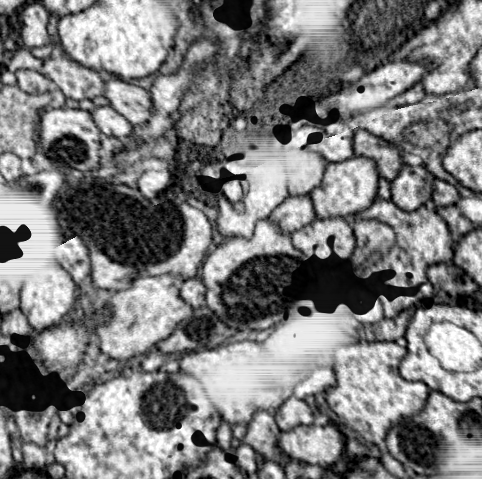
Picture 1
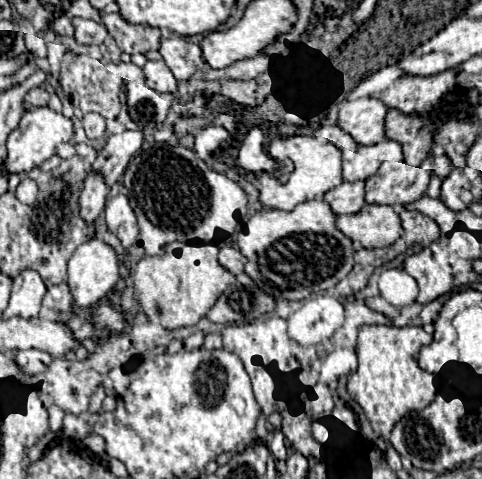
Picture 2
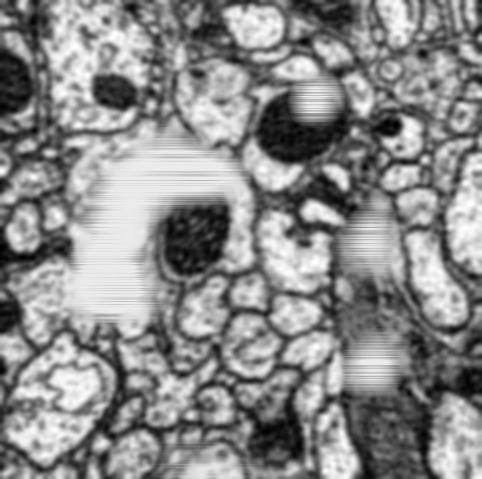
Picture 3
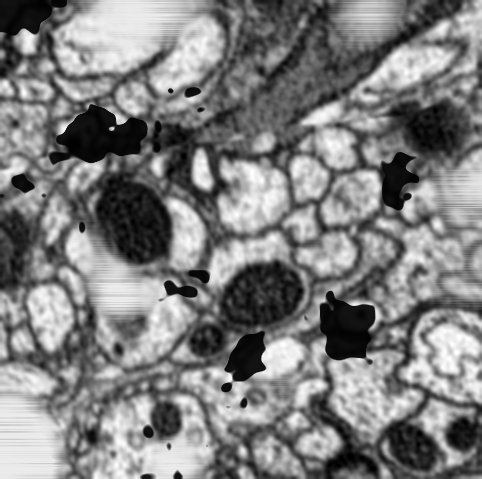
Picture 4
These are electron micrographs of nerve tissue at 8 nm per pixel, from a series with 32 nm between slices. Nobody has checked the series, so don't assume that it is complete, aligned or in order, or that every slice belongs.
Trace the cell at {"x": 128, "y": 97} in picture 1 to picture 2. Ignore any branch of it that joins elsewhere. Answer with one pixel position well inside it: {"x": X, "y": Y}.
{"x": 182, "y": 57}

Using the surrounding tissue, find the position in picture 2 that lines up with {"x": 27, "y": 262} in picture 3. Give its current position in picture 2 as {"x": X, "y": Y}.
{"x": 362, "y": 417}

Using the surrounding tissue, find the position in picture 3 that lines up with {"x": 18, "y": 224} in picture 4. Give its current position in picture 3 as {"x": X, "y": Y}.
{"x": 343, "y": 21}

